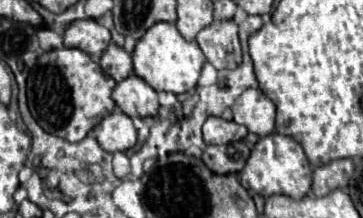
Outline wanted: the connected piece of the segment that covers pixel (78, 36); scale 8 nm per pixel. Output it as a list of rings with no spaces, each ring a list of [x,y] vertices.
[[[80,19],[68,27],[64,33],[64,45],[66,47],[76,47],[88,53],[92,59],[100,59],[100,55],[106,51],[110,45],[112,37],[110,31],[102,25],[98,25],[94,19]]]

